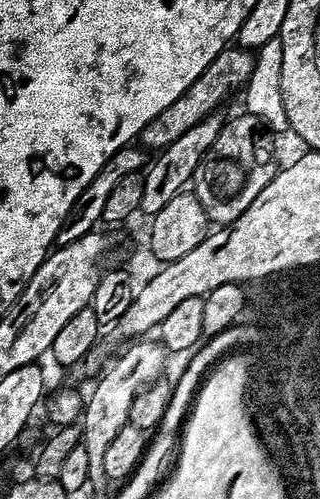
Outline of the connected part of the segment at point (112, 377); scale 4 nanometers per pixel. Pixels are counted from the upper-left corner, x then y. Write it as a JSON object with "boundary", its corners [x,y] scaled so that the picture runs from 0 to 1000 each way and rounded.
{"boundary":[[[466,683],[406,685],[394,693],[403,697],[353,729],[344,725],[313,745],[309,758],[300,762],[306,768],[294,772],[291,786],[275,786],[266,822],[247,842],[247,854],[253,858],[253,894],[272,900],[281,962],[316,964],[328,960],[322,908],[334,908],[334,892],[347,892],[359,868],[372,868],[372,860],[384,860],[384,852],[403,846],[409,808],[425,792],[453,776],[472,774],[506,758],[509,743],[503,741],[516,735],[522,705],[500,685],[453,685]]]}

